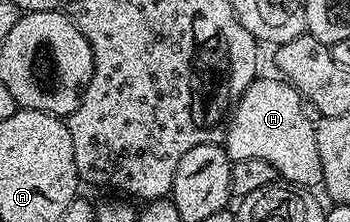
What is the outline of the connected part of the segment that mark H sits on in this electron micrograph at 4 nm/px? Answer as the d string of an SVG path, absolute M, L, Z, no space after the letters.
M272 77L254 78L237 99L223 139L225 150L234 162L267 160L286 183L298 188L320 187L323 164L319 160L319 144L313 135L314 119L305 115L307 106L297 89L280 77Z

